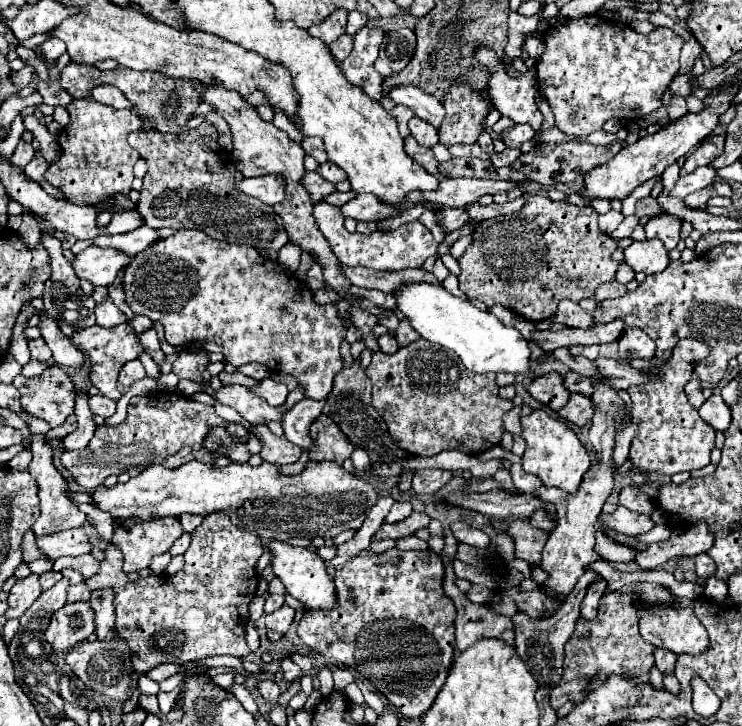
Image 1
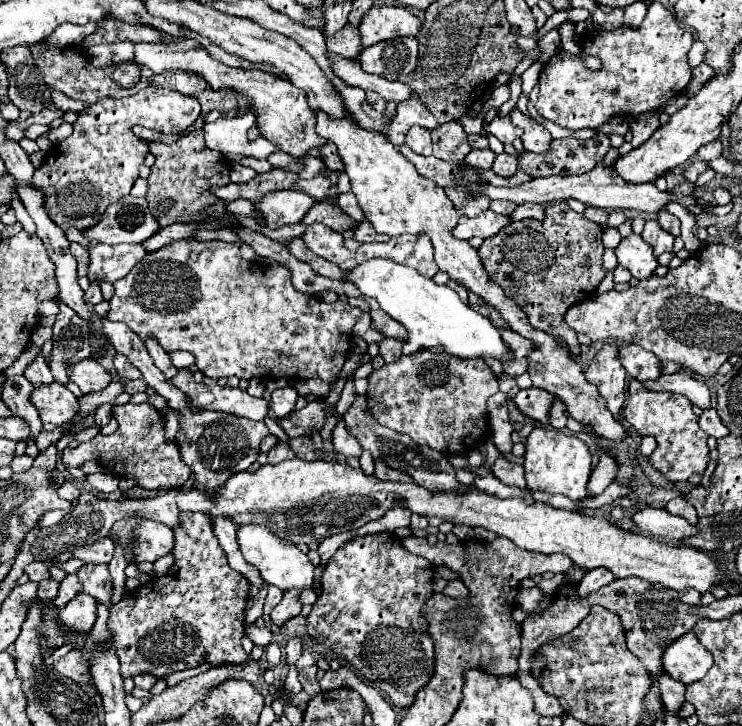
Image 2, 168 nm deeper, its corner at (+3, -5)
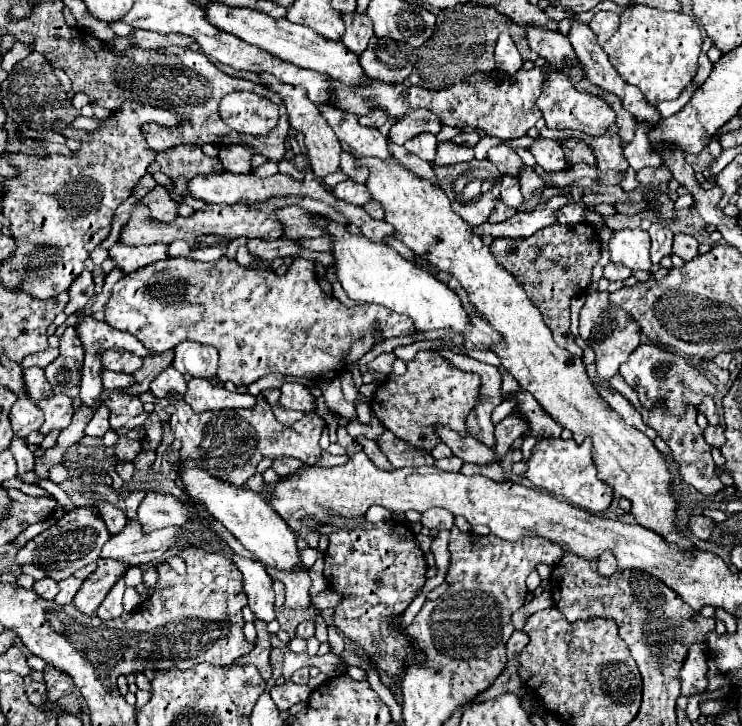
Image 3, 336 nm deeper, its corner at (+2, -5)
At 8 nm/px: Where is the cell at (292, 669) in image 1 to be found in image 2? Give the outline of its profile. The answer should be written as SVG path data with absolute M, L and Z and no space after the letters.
M291 637L285 647L285 661L293 665L301 657L301 637Z

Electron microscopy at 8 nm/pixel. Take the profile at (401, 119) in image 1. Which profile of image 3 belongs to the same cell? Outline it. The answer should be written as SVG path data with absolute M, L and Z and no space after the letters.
M410 109L410 113L406 113L406 117L398 119L392 129L390 129L390 139L396 145L404 145L408 139L416 137L418 133L434 133L438 135L442 129L442 123L438 121L438 117L434 113L430 113L428 109Z

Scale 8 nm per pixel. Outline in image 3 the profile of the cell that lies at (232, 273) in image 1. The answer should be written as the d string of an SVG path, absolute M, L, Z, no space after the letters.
M226 255L220 257L216 263L204 263L204 261L196 261L196 259L186 259L186 257L170 257L166 261L156 261L154 265L146 265L134 273L128 273L124 275L112 289L112 297L110 301L106 303L104 307L104 313L106 313L106 323L112 325L114 329L120 329L120 331L128 331L132 333L142 345L146 345L148 349L154 349L154 351L168 351L168 349L174 349L178 343L186 341L186 339L192 339L192 341L198 341L198 343L204 343L204 345L212 345L218 349L220 353L220 363L218 363L218 373L216 377L226 383L226 381L232 381L236 387L246 387L250 385L252 381L256 381L258 377L264 377L268 373L282 373L282 375L288 375L288 377L306 377L310 381L326 381L334 375L338 375L346 365L348 361L354 363L358 361L370 347L374 347L374 333L376 333L376 325L380 327L380 331L384 333L384 337L400 337L400 335L410 335L414 333L414 323L410 321L410 317L406 315L398 315L386 307L380 307L380 305L354 305L354 307L346 307L344 303L340 303L336 297L330 297L326 295L320 285L318 285L318 279L314 277L314 263L308 261L308 259L294 259L290 269L286 271L286 275L276 275L274 271L270 269L252 269L252 267L244 267L244 265L238 265L234 259L228 259Z

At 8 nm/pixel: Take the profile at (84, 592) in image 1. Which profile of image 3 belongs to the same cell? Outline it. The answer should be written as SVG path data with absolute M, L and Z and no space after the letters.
M68 577L68 579L62 579L60 583L60 593L56 595L56 603L62 603L62 605L66 605L66 603L72 603L72 599L74 599L74 595L76 595L76 591L80 589L80 585L82 585L82 579L76 579L76 577Z

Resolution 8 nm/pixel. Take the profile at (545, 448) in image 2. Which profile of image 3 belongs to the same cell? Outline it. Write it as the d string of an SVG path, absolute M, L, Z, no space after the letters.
M540 439L534 449L532 449L532 455L530 459L526 461L528 465L528 471L526 471L526 479L548 491L548 493L554 493L554 495L562 495L568 503L576 505L576 507L582 507L586 511L592 511L592 513L600 513L604 509L608 509L608 505L612 503L612 493L610 487L598 479L598 473L596 473L596 465L594 465L594 459L592 459L592 449L590 445L584 443L576 443L574 439Z

